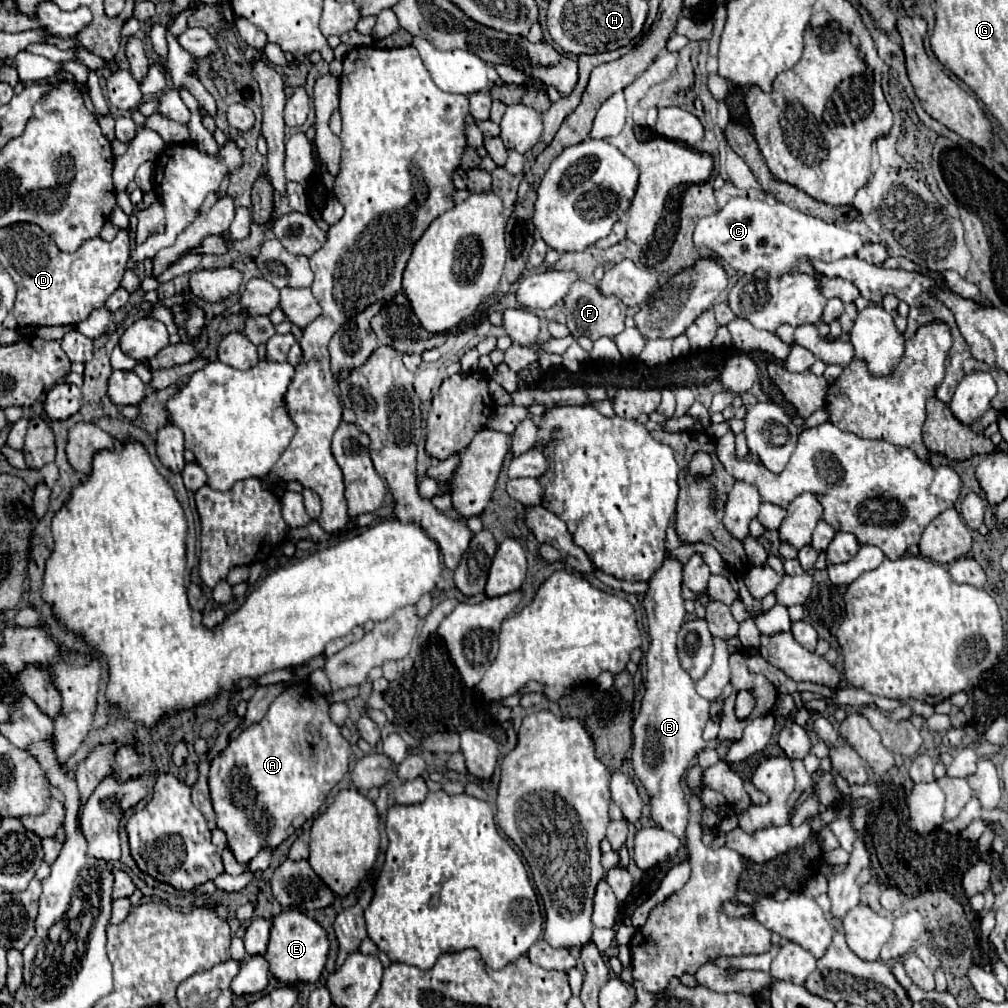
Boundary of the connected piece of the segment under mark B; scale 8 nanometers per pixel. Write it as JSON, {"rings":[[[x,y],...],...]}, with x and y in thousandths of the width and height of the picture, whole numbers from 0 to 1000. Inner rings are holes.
{"rings":[[[669,523],[661,531],[661,553],[657,561],[649,566],[643,576],[643,586],[639,590],[639,604],[643,612],[645,626],[645,644],[641,648],[643,672],[641,688],[637,693],[637,703],[629,715],[629,741],[627,741],[627,761],[641,785],[645,787],[647,813],[661,824],[667,824],[671,830],[681,828],[683,818],[683,797],[677,771],[685,761],[685,755],[690,747],[700,741],[696,733],[696,723],[704,713],[702,703],[704,695],[694,691],[688,684],[688,676],[679,664],[675,664],[675,654],[671,650],[671,630],[681,616],[679,592],[677,592],[677,557],[665,549],[675,543],[675,535]]]}

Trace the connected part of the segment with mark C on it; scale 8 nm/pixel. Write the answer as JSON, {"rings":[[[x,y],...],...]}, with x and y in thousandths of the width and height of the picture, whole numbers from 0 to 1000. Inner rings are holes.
{"rings":[[[732,195],[716,205],[710,213],[692,219],[688,241],[690,245],[702,245],[706,255],[726,263],[734,271],[760,267],[766,275],[774,275],[776,271],[790,269],[794,257],[829,259],[841,253],[849,253],[851,247],[855,247],[855,243],[861,239],[857,239],[851,231],[794,211],[792,207],[786,207],[778,201],[760,201]]]}

